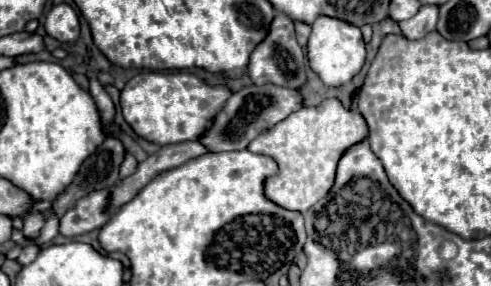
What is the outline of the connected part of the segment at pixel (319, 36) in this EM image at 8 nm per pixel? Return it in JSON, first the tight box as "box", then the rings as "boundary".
{"box":[307,16,365,86],"boundary":[[[319,16],[311,26],[313,26],[313,32],[307,44],[309,66],[319,74],[319,78],[327,86],[341,86],[349,82],[363,68],[363,62],[365,62],[365,42],[363,42],[361,30],[345,20],[329,18],[329,16]]]}

